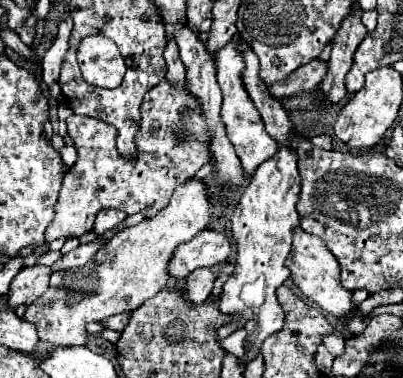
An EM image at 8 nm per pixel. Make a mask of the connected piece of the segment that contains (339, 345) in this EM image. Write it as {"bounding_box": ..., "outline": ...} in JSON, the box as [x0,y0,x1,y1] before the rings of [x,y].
{"bounding_box":[322,330,344,356],"outline":[[[334,330],[334,332],[330,332],[328,336],[322,338],[322,344],[328,348],[330,354],[334,354],[334,356],[342,354],[342,350],[344,350],[344,336],[342,336],[340,330]]]}

